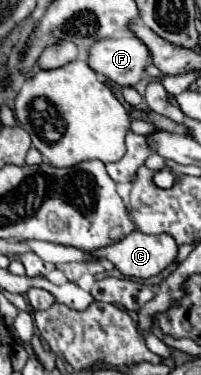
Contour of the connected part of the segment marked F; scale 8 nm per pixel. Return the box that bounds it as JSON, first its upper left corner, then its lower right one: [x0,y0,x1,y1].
[88,35,150,87]

